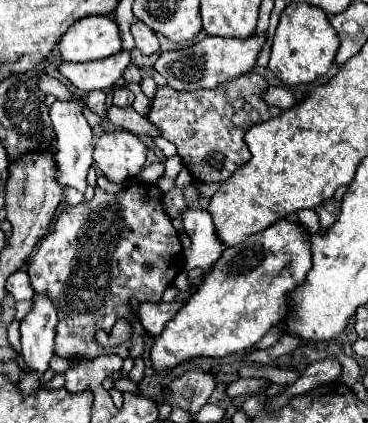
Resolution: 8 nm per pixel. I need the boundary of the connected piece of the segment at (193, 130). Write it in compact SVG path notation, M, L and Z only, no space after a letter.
M243 73L215 89L175 91L171 87L159 87L151 103L149 121L163 131L165 139L177 145L177 153L193 179L201 183L225 181L237 167L251 159L243 141L245 131L253 123L263 123L281 113L281 109L261 103L261 87L267 87L267 81L255 73Z

